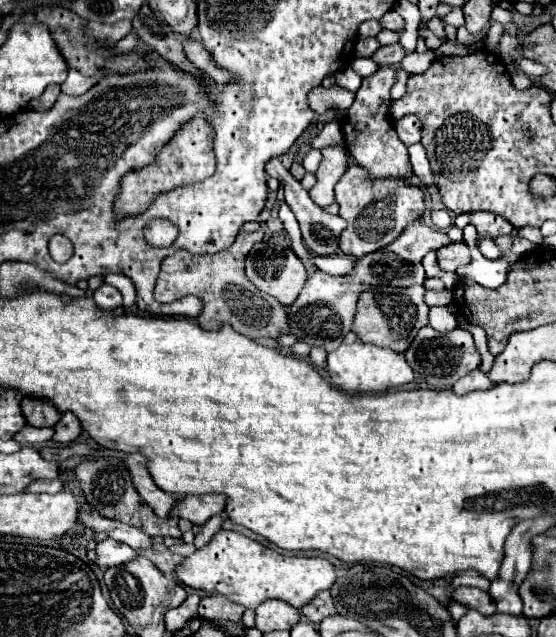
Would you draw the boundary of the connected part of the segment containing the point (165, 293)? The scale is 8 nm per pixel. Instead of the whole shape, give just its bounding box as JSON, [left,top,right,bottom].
[154,230,288,340]

